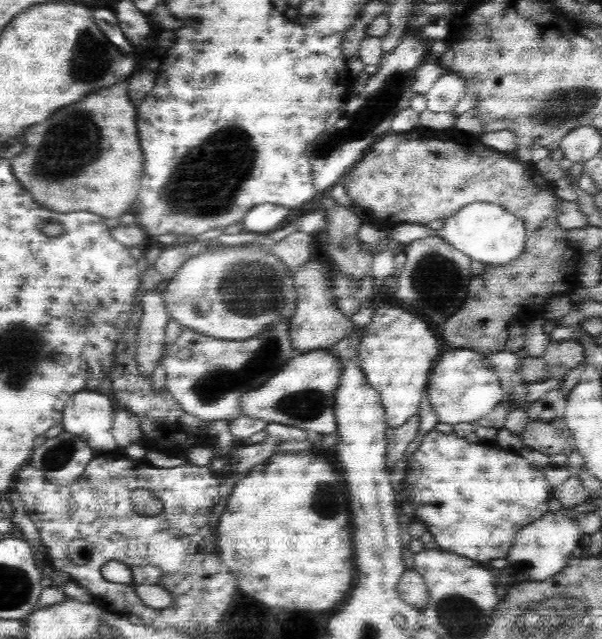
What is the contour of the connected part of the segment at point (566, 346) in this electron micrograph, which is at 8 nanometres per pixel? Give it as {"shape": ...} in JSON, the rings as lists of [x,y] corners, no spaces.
{"shape":[[[560,340],[548,343],[542,358],[546,362],[549,379],[557,376],[563,378],[569,370],[582,362],[584,355],[585,348],[578,341]]]}

